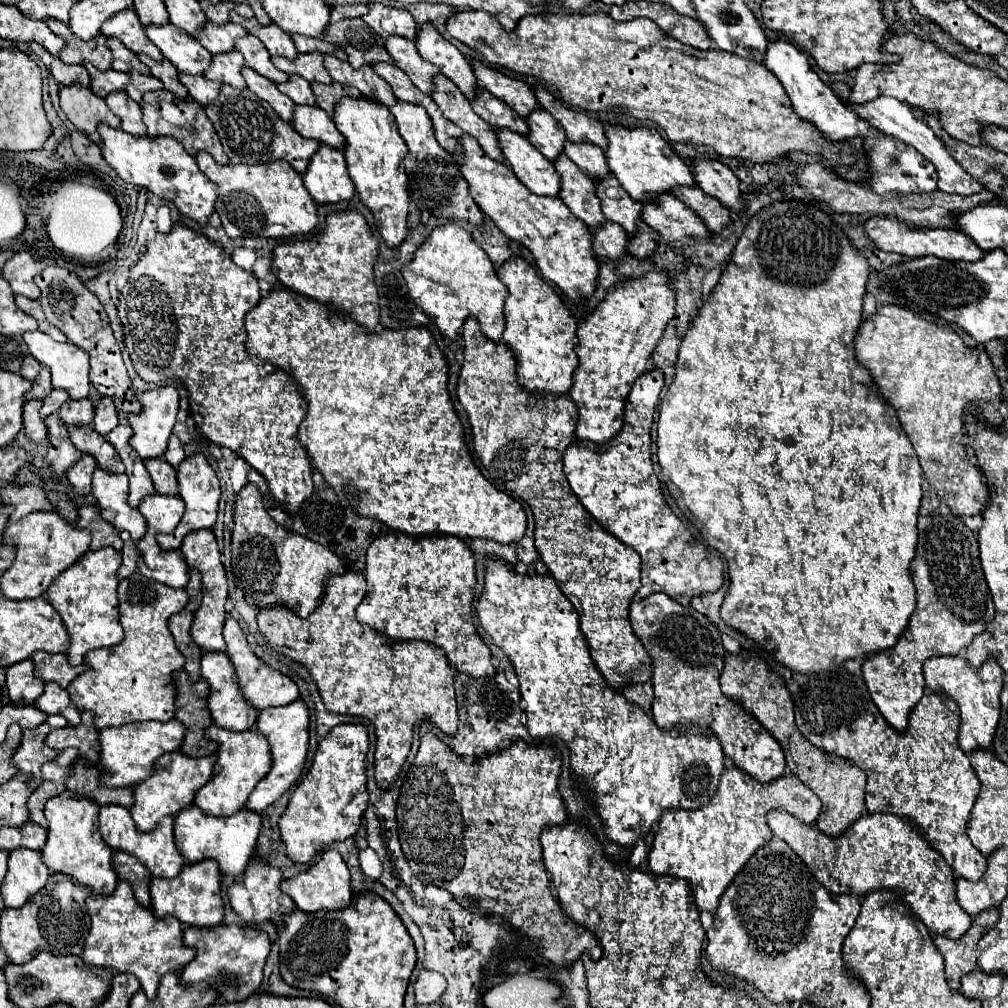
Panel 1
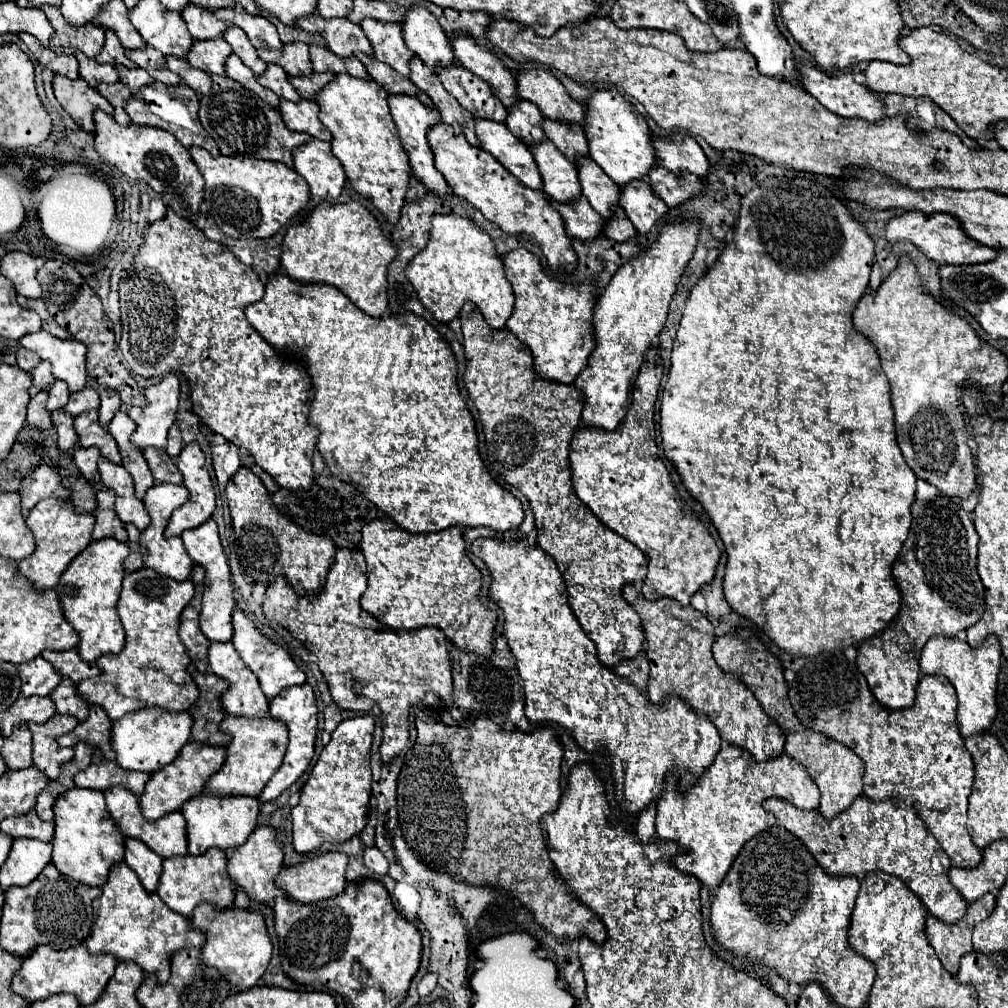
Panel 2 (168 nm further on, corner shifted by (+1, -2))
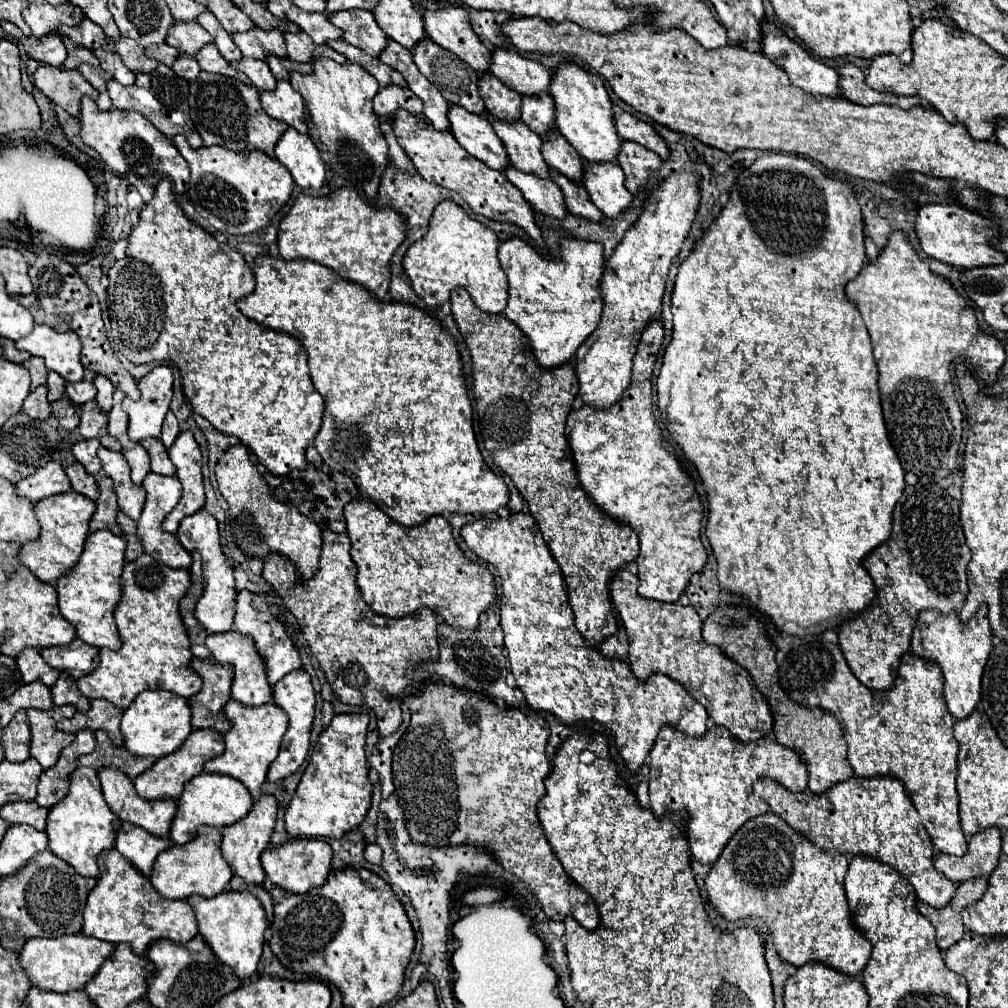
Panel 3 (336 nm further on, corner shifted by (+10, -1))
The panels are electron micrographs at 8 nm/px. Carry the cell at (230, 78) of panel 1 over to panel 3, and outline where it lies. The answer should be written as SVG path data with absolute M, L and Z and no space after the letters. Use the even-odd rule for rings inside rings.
M176 22L166 38L166 44L182 50L186 56L196 56L198 50L202 50L202 46L210 44L212 38L210 34L206 34L206 30L202 30L202 26L198 26L198 22Z

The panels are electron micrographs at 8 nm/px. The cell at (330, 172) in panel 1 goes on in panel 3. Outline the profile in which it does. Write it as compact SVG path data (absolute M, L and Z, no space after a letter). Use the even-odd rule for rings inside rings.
M288 128L276 144L276 158L304 190L320 190L326 180L326 166L308 134Z

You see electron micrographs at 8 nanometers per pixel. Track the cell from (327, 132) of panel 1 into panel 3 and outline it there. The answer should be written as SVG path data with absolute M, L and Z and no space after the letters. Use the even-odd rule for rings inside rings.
M282 80L274 90L260 92L260 102L268 116L286 122L290 128L296 128L302 134L308 134L302 96L290 86L290 82Z

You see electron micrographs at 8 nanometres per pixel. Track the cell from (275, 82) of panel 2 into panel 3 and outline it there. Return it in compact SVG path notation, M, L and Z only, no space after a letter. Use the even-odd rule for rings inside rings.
M242 58L240 62L232 62L232 66L240 72L244 72L252 84L264 92L264 90L274 90L276 86L276 78L272 76L268 64L264 60L256 60L256 58Z

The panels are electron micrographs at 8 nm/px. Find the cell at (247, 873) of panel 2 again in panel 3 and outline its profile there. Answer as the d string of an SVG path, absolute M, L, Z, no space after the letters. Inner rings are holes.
M262 796L260 800L254 802L250 814L246 814L246 818L238 820L234 826L226 826L226 830L222 830L222 854L226 858L226 862L230 864L232 872L238 874L240 878L244 878L248 884L264 884L266 874L264 868L260 866L260 856L262 852L270 846L270 838L274 832L274 824L276 824L276 800L272 796Z

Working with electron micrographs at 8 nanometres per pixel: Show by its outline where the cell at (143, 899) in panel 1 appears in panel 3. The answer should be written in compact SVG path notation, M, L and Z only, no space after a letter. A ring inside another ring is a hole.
M122 824L114 848L126 858L130 860L138 872L142 872L144 876L148 876L152 872L152 864L156 860L156 856L166 850L172 842L164 840L164 838L156 838L152 834L146 834L146 830L136 828L132 824Z

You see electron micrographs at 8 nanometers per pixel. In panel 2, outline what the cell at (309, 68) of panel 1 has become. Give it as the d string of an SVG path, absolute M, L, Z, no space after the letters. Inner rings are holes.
M293 41L285 43L281 49L271 49L271 47L259 47L257 55L265 63L275 63L283 67L289 75L311 75L311 61L309 61L309 47L307 43Z

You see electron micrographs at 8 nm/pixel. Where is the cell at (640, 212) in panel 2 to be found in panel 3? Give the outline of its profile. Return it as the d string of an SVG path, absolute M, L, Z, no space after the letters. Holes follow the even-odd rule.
M584 162L584 188L590 194L590 200L608 216L618 218L630 210L634 196L624 186L626 174L616 162L592 164Z

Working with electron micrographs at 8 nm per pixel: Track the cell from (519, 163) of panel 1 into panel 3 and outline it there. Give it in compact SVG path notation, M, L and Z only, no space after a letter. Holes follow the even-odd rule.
M450 106L450 126L454 138L462 144L464 150L468 150L468 154L494 170L506 172L510 158L484 114L478 116L460 106Z

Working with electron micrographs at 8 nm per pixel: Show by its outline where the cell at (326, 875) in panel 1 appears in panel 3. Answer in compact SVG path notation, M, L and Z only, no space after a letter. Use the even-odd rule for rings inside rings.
M290 840L284 846L270 846L262 854L262 868L268 880L292 894L304 894L306 890L324 886L330 874L330 862L332 848L326 840Z

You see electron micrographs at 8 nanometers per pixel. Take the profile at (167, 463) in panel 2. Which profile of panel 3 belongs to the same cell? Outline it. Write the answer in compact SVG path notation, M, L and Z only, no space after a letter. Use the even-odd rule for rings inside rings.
M158 438L142 440L140 444L150 454L150 466L152 466L152 472L154 474L162 474L162 476L174 476L176 474L176 468L172 464L172 460L168 458L168 452L166 452L164 444Z

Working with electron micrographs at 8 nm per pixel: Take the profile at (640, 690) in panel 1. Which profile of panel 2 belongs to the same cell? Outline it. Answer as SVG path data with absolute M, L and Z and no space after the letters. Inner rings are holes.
M639 651L637 657L621 661L615 665L615 673L619 677L627 677L629 681L633 681L641 691L645 691L647 687L647 679L649 679L649 663L643 651Z

